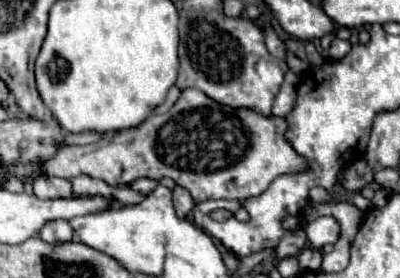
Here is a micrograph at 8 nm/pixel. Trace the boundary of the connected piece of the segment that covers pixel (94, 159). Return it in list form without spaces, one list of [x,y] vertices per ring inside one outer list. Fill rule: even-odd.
[[[185,88],[169,112],[151,114],[139,126],[109,134],[95,144],[65,146],[41,166],[47,176],[73,178],[89,174],[105,180],[109,186],[127,186],[145,176],[155,180],[169,176],[189,190],[195,202],[219,198],[245,200],[265,192],[269,182],[281,174],[309,170],[307,158],[295,152],[285,132],[285,118],[265,118],[253,110],[233,110],[213,102],[197,88]]]

